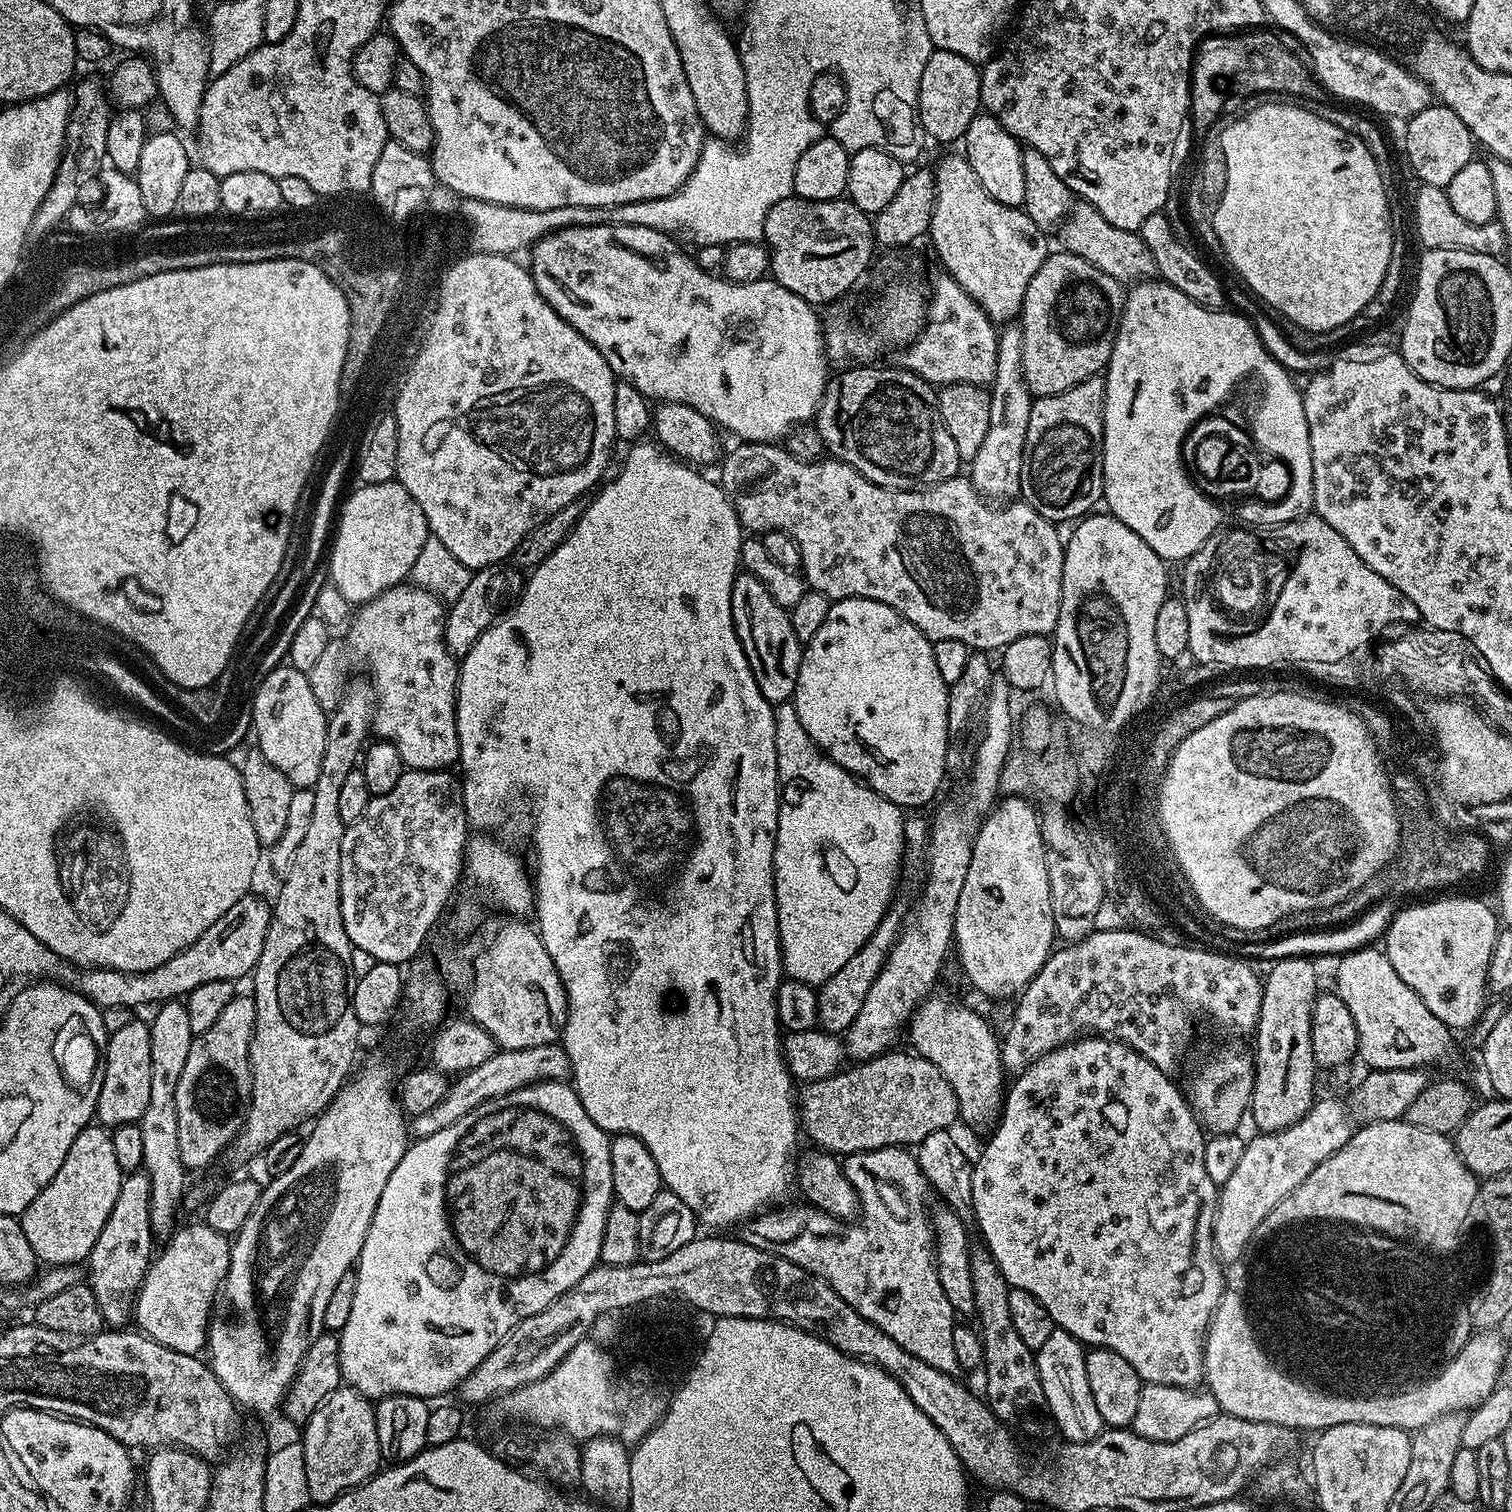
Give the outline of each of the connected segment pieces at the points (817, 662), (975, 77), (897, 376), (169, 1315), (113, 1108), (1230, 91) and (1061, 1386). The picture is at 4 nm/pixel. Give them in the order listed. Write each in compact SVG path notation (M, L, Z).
M850 598L837 600L831 605L826 614L826 622L818 626L818 634L810 638L802 648L798 682L794 697L796 713L806 730L806 734L816 743L817 749L823 752L827 759L832 760L848 771L848 775L862 778L873 792L885 800L894 802L900 810L918 810L922 804L928 804L936 796L940 783L946 777L946 750L948 749L948 685L942 682L942 674L938 674L938 666L934 662L932 641L902 618L890 606L882 602L874 602L866 598Z
M950 50L933 51L922 70L918 86L918 114L925 137L941 140L944 144L963 141L970 122L981 111L981 69L971 64L962 54L950 54Z
M899 366L872 367L849 367L840 384L829 379L814 417L825 449L883 488L920 490L957 475L962 461L942 422L937 389Z
M206 1222L188 1224L177 1227L168 1237L164 1248L148 1265L148 1272L136 1293L134 1305L134 1324L144 1335L154 1342L166 1346L170 1350L178 1350L178 1354L197 1355L205 1347L208 1338L208 1322L212 1318L214 1305L218 1299L220 1285L223 1284L230 1266L230 1250L232 1245L229 1237L223 1236Z
M134 1018L122 1026L122 1030L114 1030L108 1037L108 1045L104 1051L104 1077L102 1090L98 1094L95 1119L109 1129L120 1124L139 1122L142 1114L146 1114L146 1106L150 1102L150 1030L145 1021Z
M1244 30L1241 31L1239 34L1213 34L1200 42L1200 47L1193 59L1192 62L1192 111L1190 113L1192 117L1192 130L1193 133L1196 134L1204 134L1207 133L1209 129L1213 127L1219 121L1220 117L1223 116L1226 112L1228 107L1227 104L1231 102L1235 96L1256 96L1259 92L1285 92L1285 97L1288 98L1299 98L1301 101L1304 102L1312 102L1308 100L1316 100L1319 101L1322 96L1322 89L1320 87L1320 81L1316 79L1315 76L1312 75L1309 65L1305 63L1303 59L1300 60L1298 57L1295 56L1294 53L1291 52L1290 49L1287 48L1286 45L1283 44L1282 41L1279 40L1281 37L1277 35L1275 31L1272 32L1264 32L1265 30Z
M1053 1327L1050 1338L1041 1348L1035 1349L1038 1378L1042 1378L1042 1394L1046 1394L1051 1423L1060 1427L1065 1441L1077 1444L1090 1442L1105 1427L1098 1414L1086 1374L1086 1348L1066 1330Z

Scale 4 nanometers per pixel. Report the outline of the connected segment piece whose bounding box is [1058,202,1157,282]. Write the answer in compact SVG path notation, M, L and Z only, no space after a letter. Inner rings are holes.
M1077 203L1072 211L1064 217L1058 229L1063 251L1074 254L1078 258L1086 258L1090 266L1098 266L1106 274L1121 282L1139 282L1157 275L1156 259L1146 246L1139 232L1118 230L1092 204Z

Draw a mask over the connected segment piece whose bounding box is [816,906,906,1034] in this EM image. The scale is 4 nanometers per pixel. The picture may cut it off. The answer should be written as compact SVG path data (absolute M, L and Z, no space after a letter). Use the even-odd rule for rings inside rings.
M896 906L889 907L882 922L878 922L874 934L865 939L862 950L858 950L854 958L850 958L850 962L846 962L846 966L838 970L838 974L834 974L824 984L819 985L816 994L818 998L816 1023L823 1031L843 1034L854 1022L854 1018L858 1018L858 1010L862 1010L862 1002L866 1002L866 994L870 994L870 986L874 986L874 978L878 978L888 952L895 946L900 930L904 927L905 919L905 909L902 910Z

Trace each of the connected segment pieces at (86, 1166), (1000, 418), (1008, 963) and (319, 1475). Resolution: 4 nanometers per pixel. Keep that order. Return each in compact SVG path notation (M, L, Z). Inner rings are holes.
M104 1126L82 1129L62 1166L58 1166L58 1174L46 1182L38 1198L18 1217L22 1234L26 1234L26 1242L30 1242L37 1261L48 1266L87 1261L94 1242L98 1242L98 1234L102 1234L102 1226L106 1226L106 1218L110 1218L110 1210L114 1210L121 1179L111 1131Z
M1012 322L999 329L996 338L996 373L990 385L990 426L986 429L981 449L970 462L972 484L981 496L993 502L1012 502L1020 496L1026 426L1030 426L1030 410L1034 399L1024 381L1023 342L1024 329L1019 323Z
M1004 796L984 817L970 854L970 870L966 870L966 882L958 897L954 918L954 956L960 959L965 978L984 996L1015 997L1023 992L1052 955L1052 940L1057 939L1040 817L1037 809L1028 804L1023 796Z
M335 1388L320 1403L318 1410L310 1414L302 1432L306 1454L306 1486L308 1499L313 1504L329 1504L343 1492L365 1484L382 1467L376 1409L369 1397L354 1388Z

